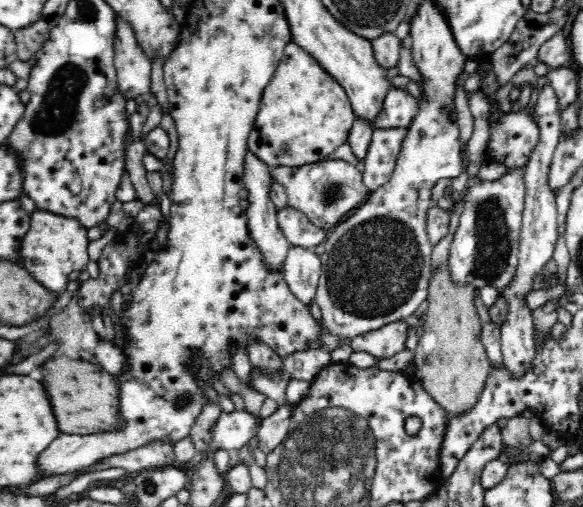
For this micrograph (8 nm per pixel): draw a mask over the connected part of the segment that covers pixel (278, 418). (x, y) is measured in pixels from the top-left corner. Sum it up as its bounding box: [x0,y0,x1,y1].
[257,401,292,453]

